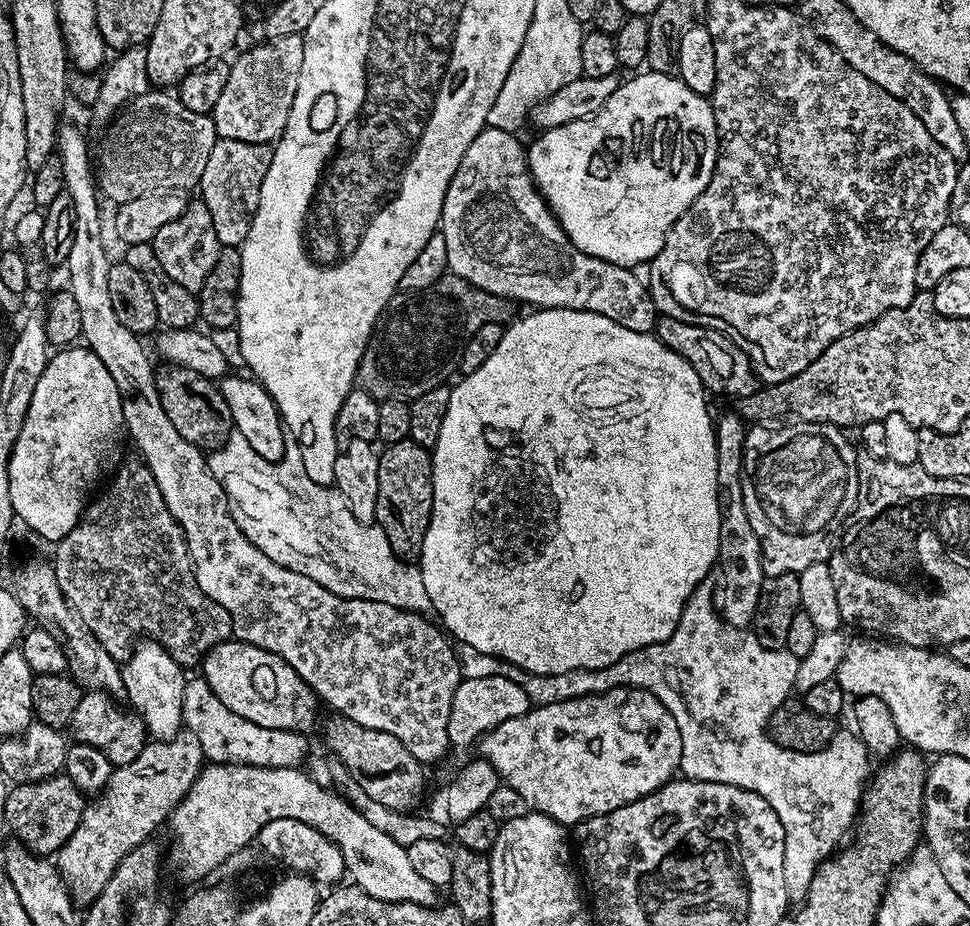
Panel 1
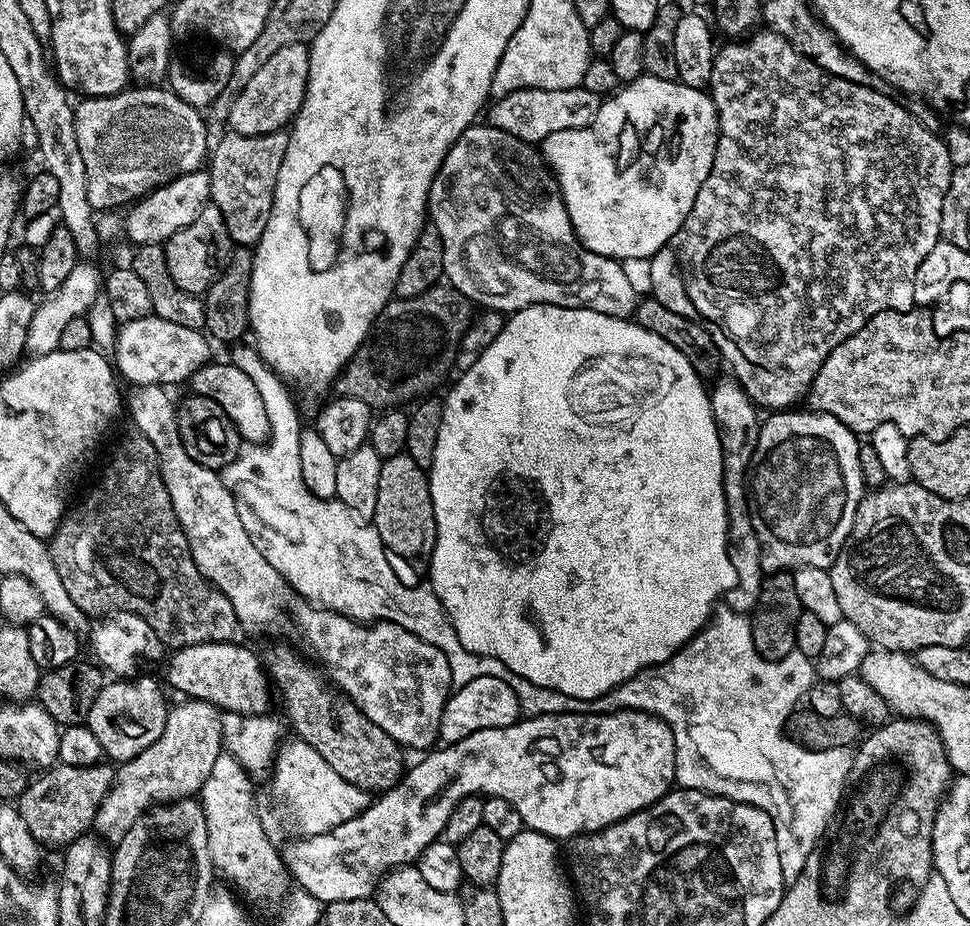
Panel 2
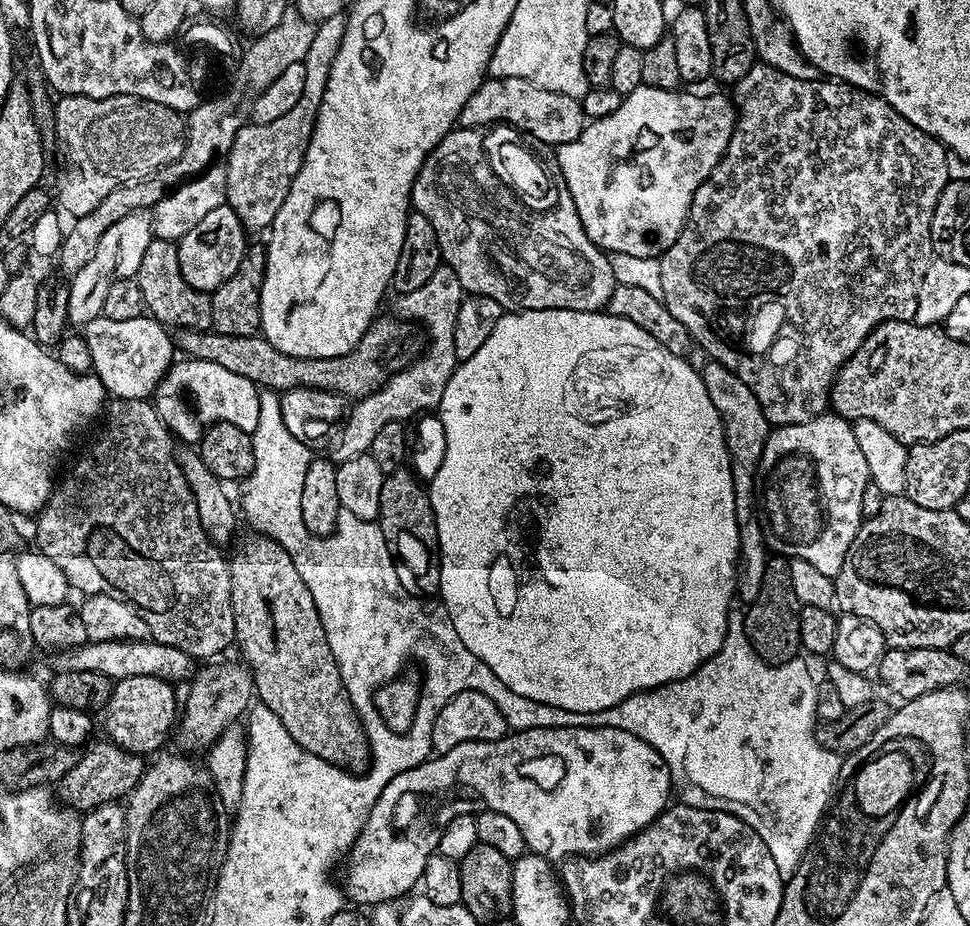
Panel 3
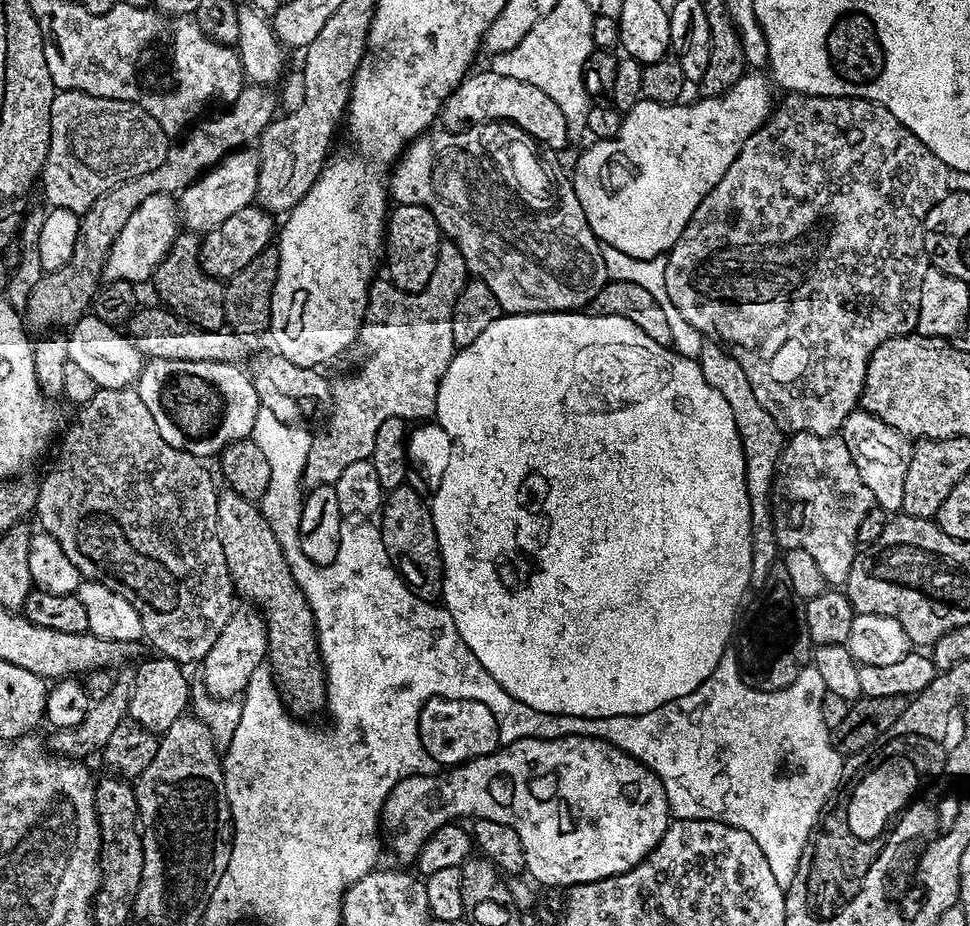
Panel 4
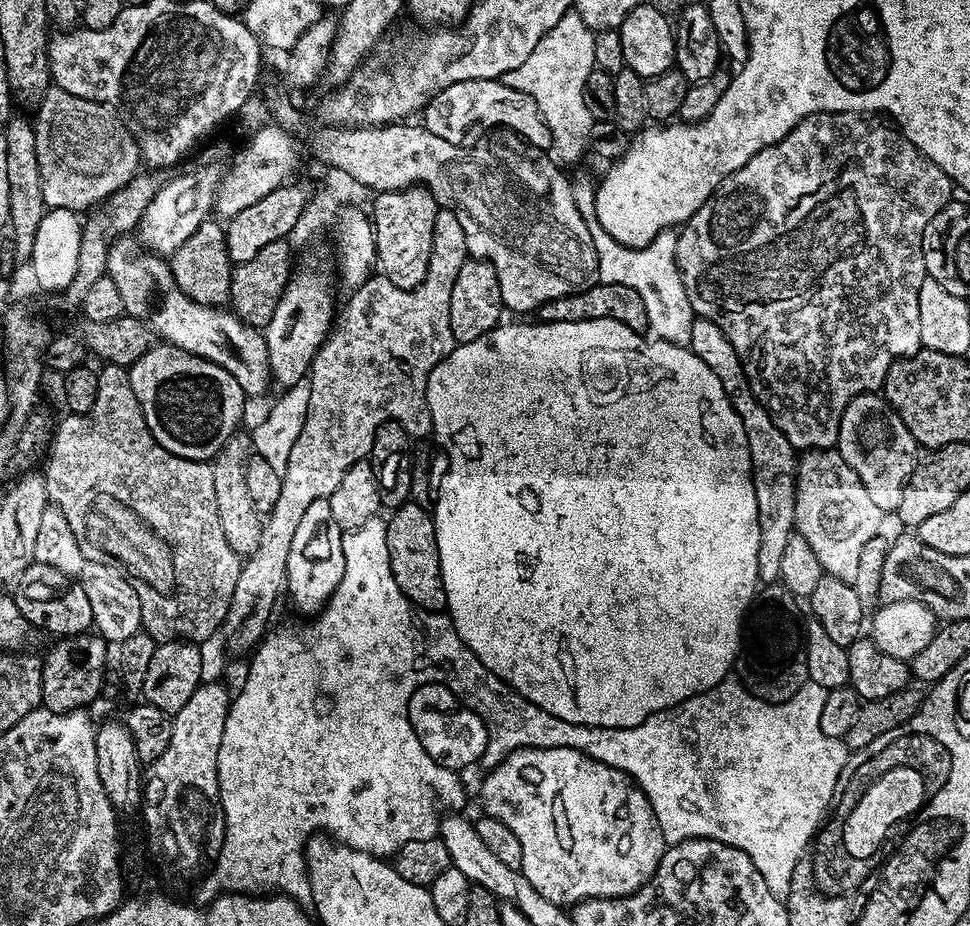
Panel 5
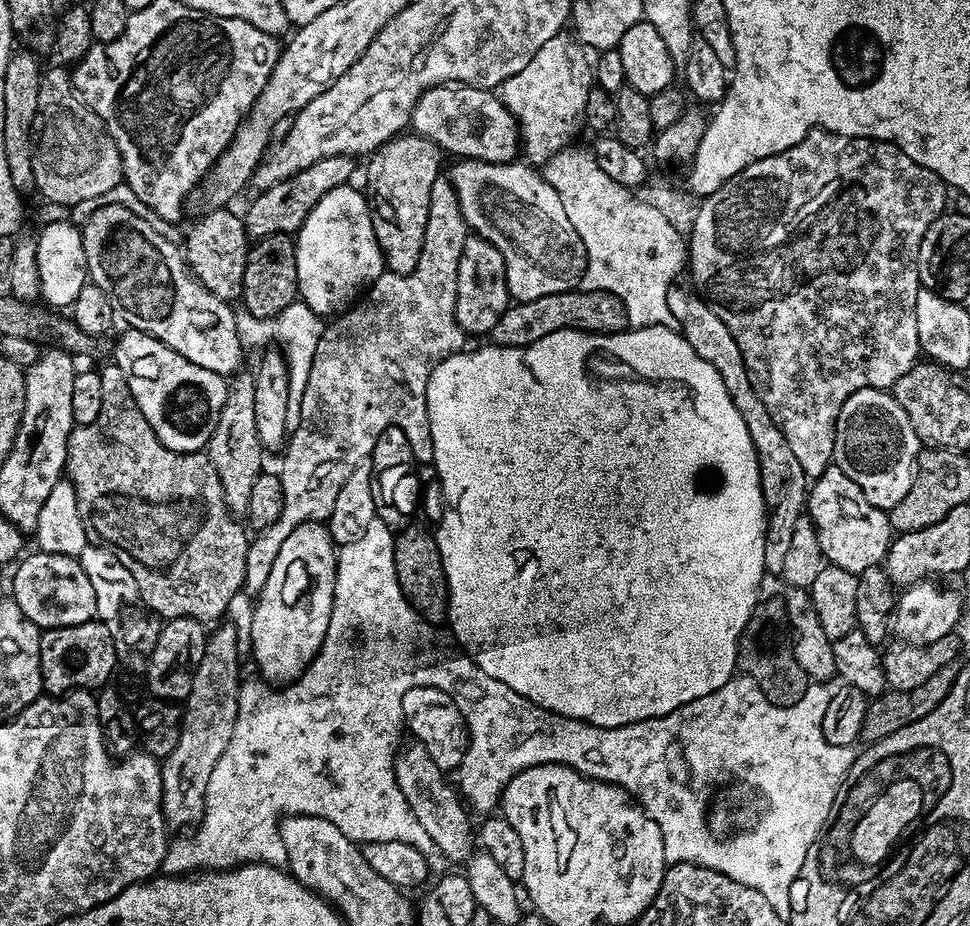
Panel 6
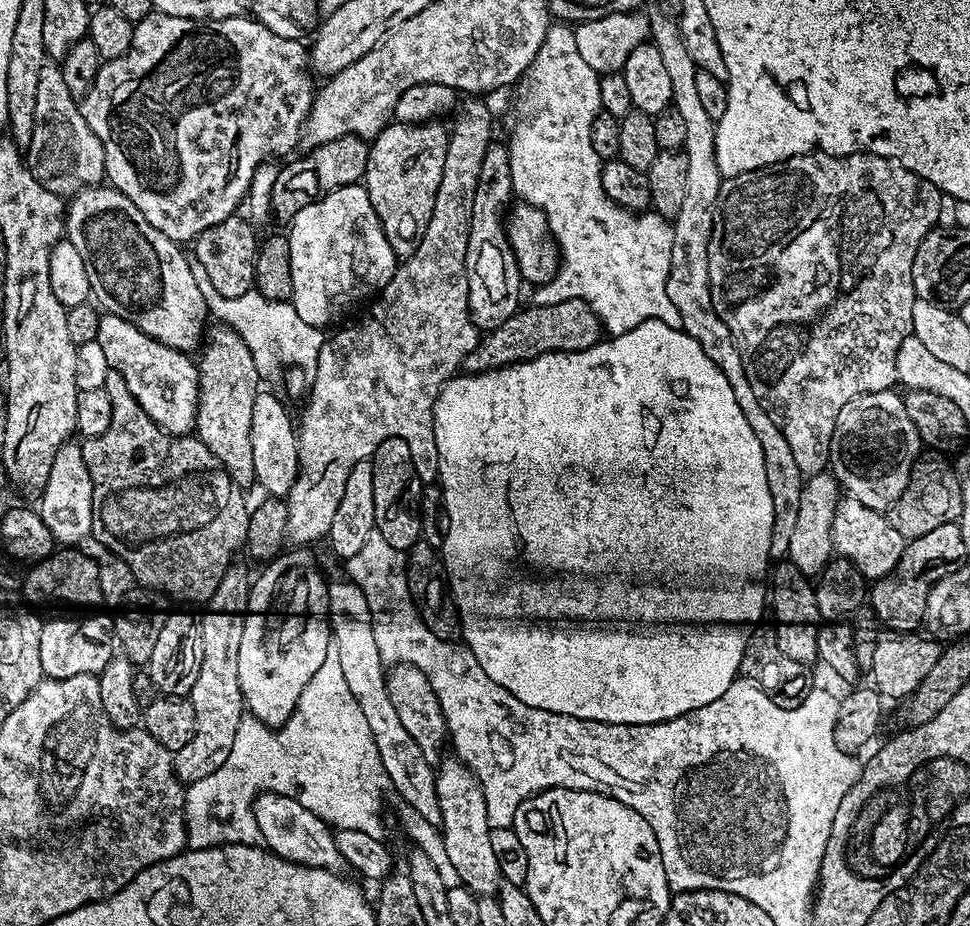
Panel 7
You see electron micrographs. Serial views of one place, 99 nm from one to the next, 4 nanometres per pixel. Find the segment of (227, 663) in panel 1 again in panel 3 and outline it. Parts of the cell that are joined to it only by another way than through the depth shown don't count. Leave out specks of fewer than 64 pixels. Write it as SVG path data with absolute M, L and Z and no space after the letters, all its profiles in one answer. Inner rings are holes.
M151 638L147 640L111 640L110 642L93 640L77 648L61 651L57 656L60 657L57 658L56 666L54 666L56 672L98 670L109 676L114 682L135 676L154 676L169 682L184 679L187 681L194 672L194 668L192 670L193 657L187 656L185 652L174 646L160 644Z

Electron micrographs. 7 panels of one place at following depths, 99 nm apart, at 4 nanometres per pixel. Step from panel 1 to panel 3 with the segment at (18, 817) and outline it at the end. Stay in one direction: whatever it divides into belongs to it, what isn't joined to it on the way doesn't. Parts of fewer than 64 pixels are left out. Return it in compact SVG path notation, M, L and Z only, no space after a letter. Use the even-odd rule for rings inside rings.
M101 738L96 745L94 744L87 749L88 753L85 751L81 755L77 765L58 783L59 799L67 807L74 808L81 814L102 804L120 802L131 796L133 790L138 786L138 782L144 776L146 767L145 757L139 752L120 748L107 738Z

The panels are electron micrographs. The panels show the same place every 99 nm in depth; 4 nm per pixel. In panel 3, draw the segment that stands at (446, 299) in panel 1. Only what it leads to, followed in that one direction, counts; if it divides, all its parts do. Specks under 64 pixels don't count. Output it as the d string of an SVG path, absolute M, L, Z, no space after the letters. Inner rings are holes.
M381 315L362 334L362 338L346 354L334 358L302 358L278 350L263 334L231 336L214 331L199 332L183 329L178 336L178 348L185 357L202 362L215 362L233 374L250 378L261 389L283 394L295 388L317 388L343 396L345 401L355 402L374 394L396 372L408 367L418 355L416 332L407 319L395 315Z

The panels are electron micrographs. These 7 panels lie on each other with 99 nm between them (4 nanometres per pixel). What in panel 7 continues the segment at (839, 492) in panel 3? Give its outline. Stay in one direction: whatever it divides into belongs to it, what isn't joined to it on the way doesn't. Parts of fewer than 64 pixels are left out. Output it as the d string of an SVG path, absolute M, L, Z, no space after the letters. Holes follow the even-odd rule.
M851 498L841 499L837 504L832 523L832 547L862 573L865 581L875 582L889 576L902 558L905 543L904 536L890 526L883 511L862 506L862 502Z

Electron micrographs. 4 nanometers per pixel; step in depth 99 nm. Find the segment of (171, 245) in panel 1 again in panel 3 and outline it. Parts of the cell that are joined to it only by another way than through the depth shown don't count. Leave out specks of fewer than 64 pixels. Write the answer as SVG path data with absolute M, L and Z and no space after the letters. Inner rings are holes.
M227 202L218 206L218 210L210 210L194 230L190 230L176 244L178 250L178 266L182 266L182 278L194 286L194 290L211 293L226 278L238 270L238 262L242 262L242 254L248 249L250 243L249 233L244 223L234 214L234 210Z

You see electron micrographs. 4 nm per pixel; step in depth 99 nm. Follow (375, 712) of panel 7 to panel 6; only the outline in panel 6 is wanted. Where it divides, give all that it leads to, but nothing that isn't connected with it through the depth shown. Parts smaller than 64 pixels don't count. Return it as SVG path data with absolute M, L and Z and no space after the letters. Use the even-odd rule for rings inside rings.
M415 742L407 744L399 749L395 761L397 784L405 795L410 810L450 862L467 861L474 851L474 824L468 821L469 809L461 793L452 789L449 777L436 765L434 758L426 754L426 746Z

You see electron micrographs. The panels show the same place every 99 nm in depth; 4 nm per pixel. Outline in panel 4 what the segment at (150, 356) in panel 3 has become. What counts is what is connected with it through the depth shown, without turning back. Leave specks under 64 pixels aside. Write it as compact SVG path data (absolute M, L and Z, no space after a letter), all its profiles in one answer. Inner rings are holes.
M85 314L71 325L65 340L68 360L77 363L86 374L90 375L99 388L131 388L140 379L146 357L138 350L132 337L122 333L113 325L102 322L97 316ZM121 332L121 334L119 333Z

